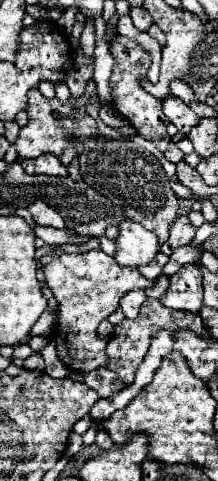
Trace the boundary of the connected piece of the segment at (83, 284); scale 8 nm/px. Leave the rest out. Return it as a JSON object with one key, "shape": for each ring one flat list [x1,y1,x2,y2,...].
{"shape":[[101,249,81,255,63,253,45,265,43,273,47,285,61,305,59,327,55,329,55,343,61,361,73,371,93,371,97,367,105,367,107,343,97,337,97,325,119,309,119,301,125,293,133,289,149,289,153,283,149,283,149,279,145,279,139,271,129,271,127,267,117,265,117,261,111,255,105,255]]}

